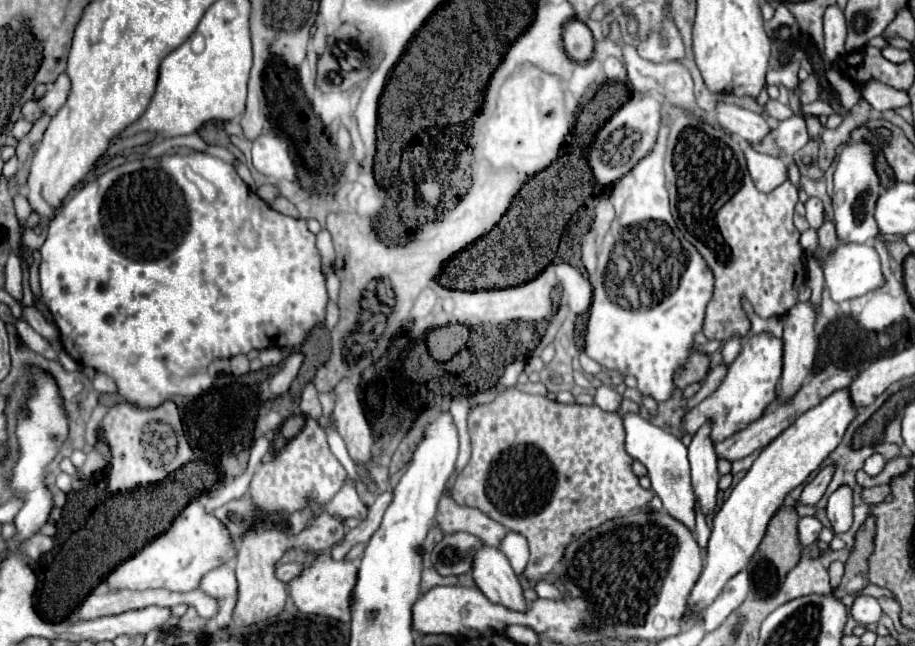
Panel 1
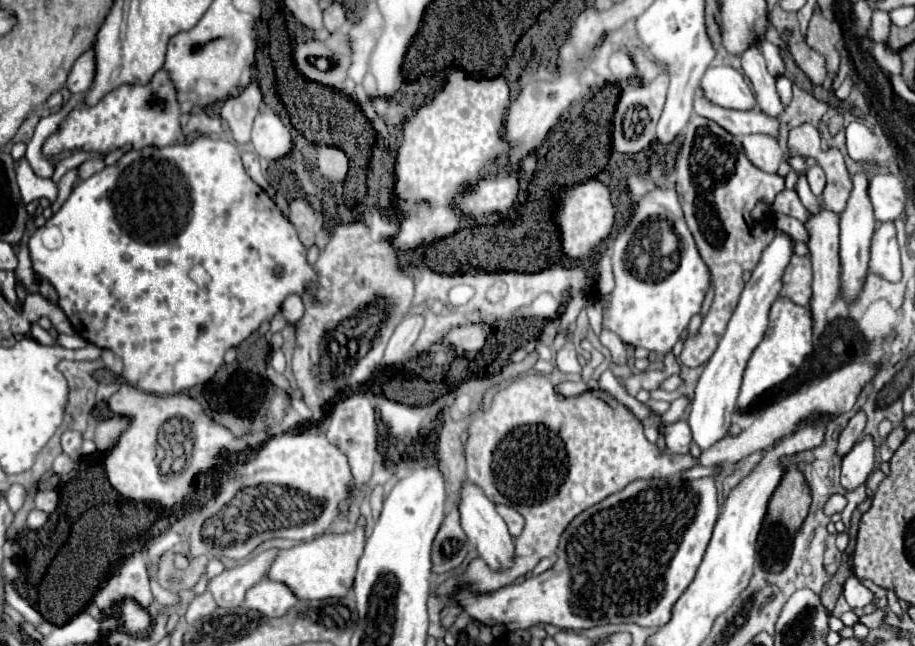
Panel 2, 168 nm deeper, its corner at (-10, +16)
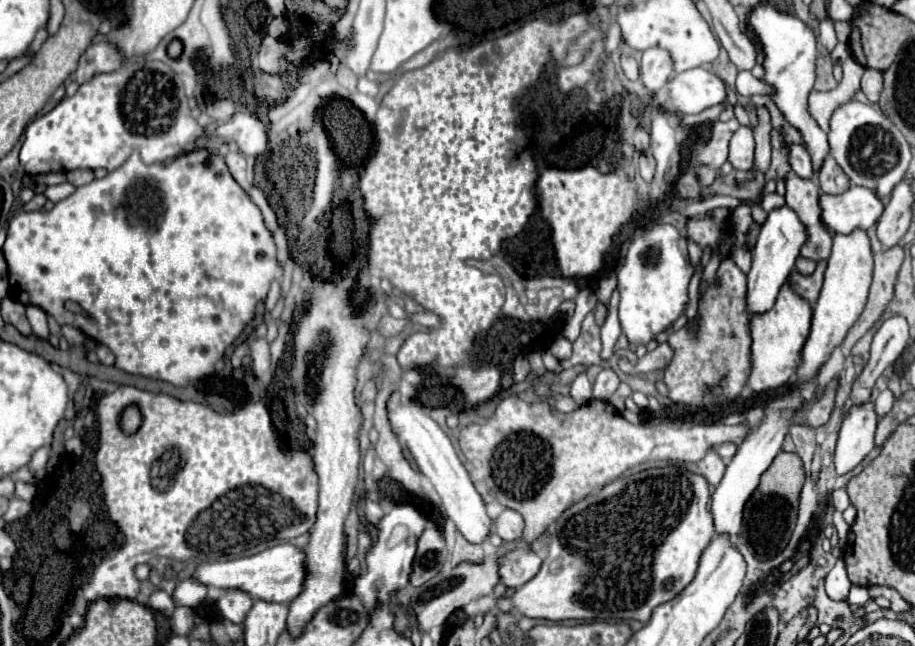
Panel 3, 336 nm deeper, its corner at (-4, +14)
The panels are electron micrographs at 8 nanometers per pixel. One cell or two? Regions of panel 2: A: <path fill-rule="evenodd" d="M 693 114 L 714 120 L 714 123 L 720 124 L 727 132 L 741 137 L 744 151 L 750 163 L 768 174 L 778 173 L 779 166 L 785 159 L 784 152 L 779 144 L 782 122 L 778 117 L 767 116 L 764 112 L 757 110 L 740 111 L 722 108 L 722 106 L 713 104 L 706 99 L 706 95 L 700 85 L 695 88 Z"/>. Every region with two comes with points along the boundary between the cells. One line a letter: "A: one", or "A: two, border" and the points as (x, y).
A: two, border (741, 137), (750, 133), (763, 133), (779, 140)

